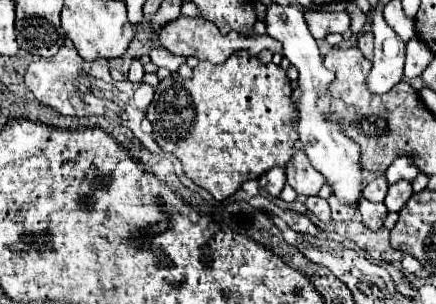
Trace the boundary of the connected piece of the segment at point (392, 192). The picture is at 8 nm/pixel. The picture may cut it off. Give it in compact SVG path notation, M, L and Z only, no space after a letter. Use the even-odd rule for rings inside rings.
M399 182L399 184L393 184L389 186L389 192L385 196L385 206L389 212L399 212L403 208L403 204L411 198L413 190L411 190L411 182Z

